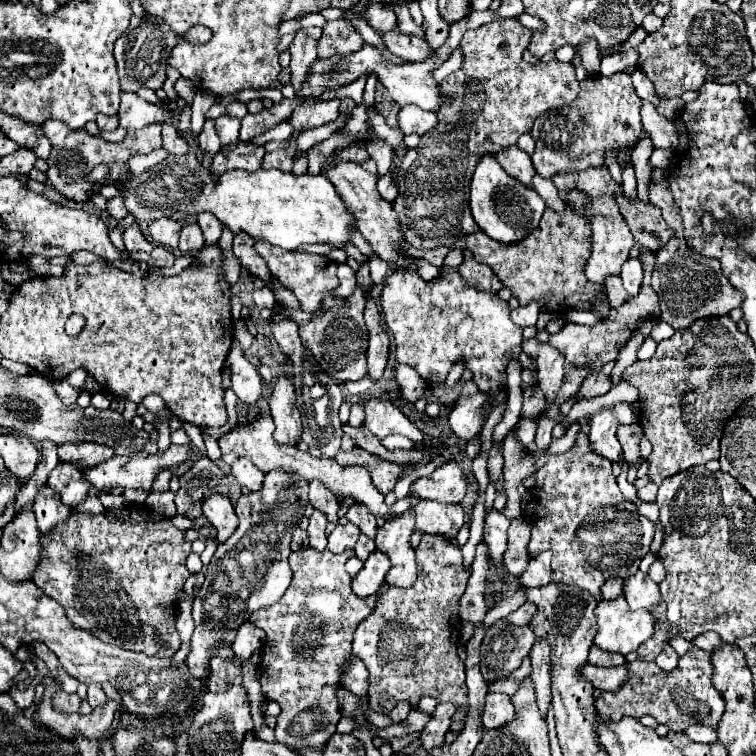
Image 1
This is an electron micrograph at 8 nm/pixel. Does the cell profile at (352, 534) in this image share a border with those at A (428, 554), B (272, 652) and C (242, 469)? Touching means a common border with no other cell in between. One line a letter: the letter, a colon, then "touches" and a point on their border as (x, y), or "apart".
A: apart
B: touches (338, 553)
C: apart

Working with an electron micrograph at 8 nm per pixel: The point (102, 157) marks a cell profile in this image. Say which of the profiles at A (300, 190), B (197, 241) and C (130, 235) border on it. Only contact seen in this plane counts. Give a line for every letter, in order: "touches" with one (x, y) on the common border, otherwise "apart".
A: touches (122, 177)
B: apart
C: apart

